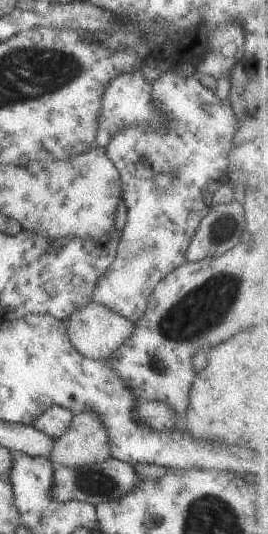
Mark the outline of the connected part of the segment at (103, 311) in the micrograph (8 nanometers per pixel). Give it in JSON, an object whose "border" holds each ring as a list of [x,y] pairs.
{"border":[[[88,302],[76,308],[70,317],[64,320],[65,330],[72,347],[88,359],[106,360],[107,357],[129,336],[132,323],[96,302]]]}

